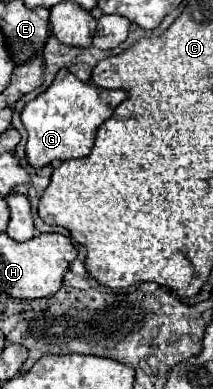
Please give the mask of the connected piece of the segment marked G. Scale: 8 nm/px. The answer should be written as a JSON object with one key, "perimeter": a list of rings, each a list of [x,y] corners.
{"perimeter":[[[60,69],[50,87],[22,109],[22,123],[28,131],[26,159],[32,167],[44,167],[52,161],[80,159],[92,151],[98,127],[126,99],[124,91],[108,91],[82,83],[68,69]]]}

